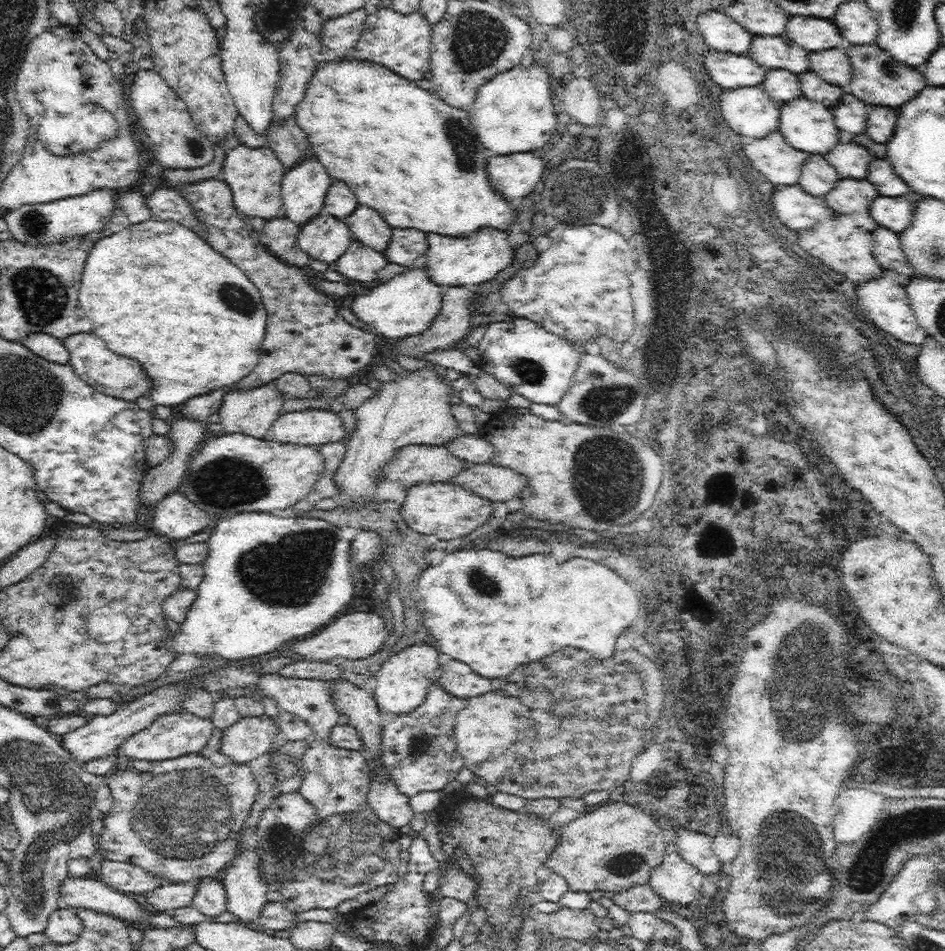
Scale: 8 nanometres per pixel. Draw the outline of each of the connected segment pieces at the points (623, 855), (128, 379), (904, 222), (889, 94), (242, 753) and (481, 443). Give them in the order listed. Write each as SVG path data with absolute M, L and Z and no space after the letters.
M603 802L593 812L582 814L560 830L558 844L545 860L545 866L565 878L572 892L624 892L649 882L650 873L671 848L656 819L637 806Z
M93 332L70 335L63 340L63 343L69 352L69 363L74 372L102 394L134 402L139 396L149 396L150 380L142 370L142 366L134 358L124 358L110 352L104 340L98 338Z
M914 194L898 196L880 196L872 202L872 218L880 227L900 233L906 230L914 218L917 197Z
M877 43L850 45L847 53L853 70L847 91L866 104L889 106L898 112L902 104L910 102L920 90L929 85L922 70L894 60L894 57Z
M247 716L223 730L220 752L238 763L266 754L279 740L279 718Z
M460 433L456 438L444 445L454 456L469 463L488 463L495 456L494 445L482 434L464 435Z

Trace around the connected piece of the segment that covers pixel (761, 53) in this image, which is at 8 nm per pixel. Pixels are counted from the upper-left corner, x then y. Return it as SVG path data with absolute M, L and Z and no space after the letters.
M784 34L782 36L772 36L772 38L770 36L754 35L746 54L767 70L784 69L796 72L797 75L800 75L802 70L810 70L810 51L802 50L802 46L798 46L796 42L792 42Z

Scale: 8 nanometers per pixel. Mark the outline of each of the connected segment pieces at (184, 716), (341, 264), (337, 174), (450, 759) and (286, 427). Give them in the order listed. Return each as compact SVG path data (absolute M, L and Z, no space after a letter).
M186 710L180 713L159 717L149 728L134 734L124 741L117 750L118 756L126 756L128 760L166 760L178 758L186 753L199 753L213 734L213 723L210 719L202 719Z
M353 238L348 249L342 254L340 258L335 262L337 270L344 276L354 280L360 280L360 282L368 282L368 280L374 280L377 278L378 271L382 270L389 260L385 256L385 253L372 249L366 244L362 244L358 239Z
M353 60L320 62L294 117L307 134L311 152L326 167L332 179L347 184L359 205L378 212L392 228L414 228L426 234L468 237L478 230L494 228L507 232L517 215L490 183L488 150L480 142L467 108L457 109L430 90L392 72L381 64Z
M434 681L421 706L384 725L380 742L382 750L376 762L370 763L370 774L378 765L384 765L384 773L390 781L394 781L400 792L409 798L426 791L443 791L465 766L464 757L454 743L454 728L458 712L466 707L466 702L466 699L450 695L439 682Z
M308 408L284 413L271 426L274 440L283 444L318 445L345 438L345 424L332 409Z

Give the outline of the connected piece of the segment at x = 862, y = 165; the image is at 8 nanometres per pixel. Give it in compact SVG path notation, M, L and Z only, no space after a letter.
M845 137L823 157L834 166L840 178L864 180L869 172L870 160L873 160L874 156L864 146L852 142Z

